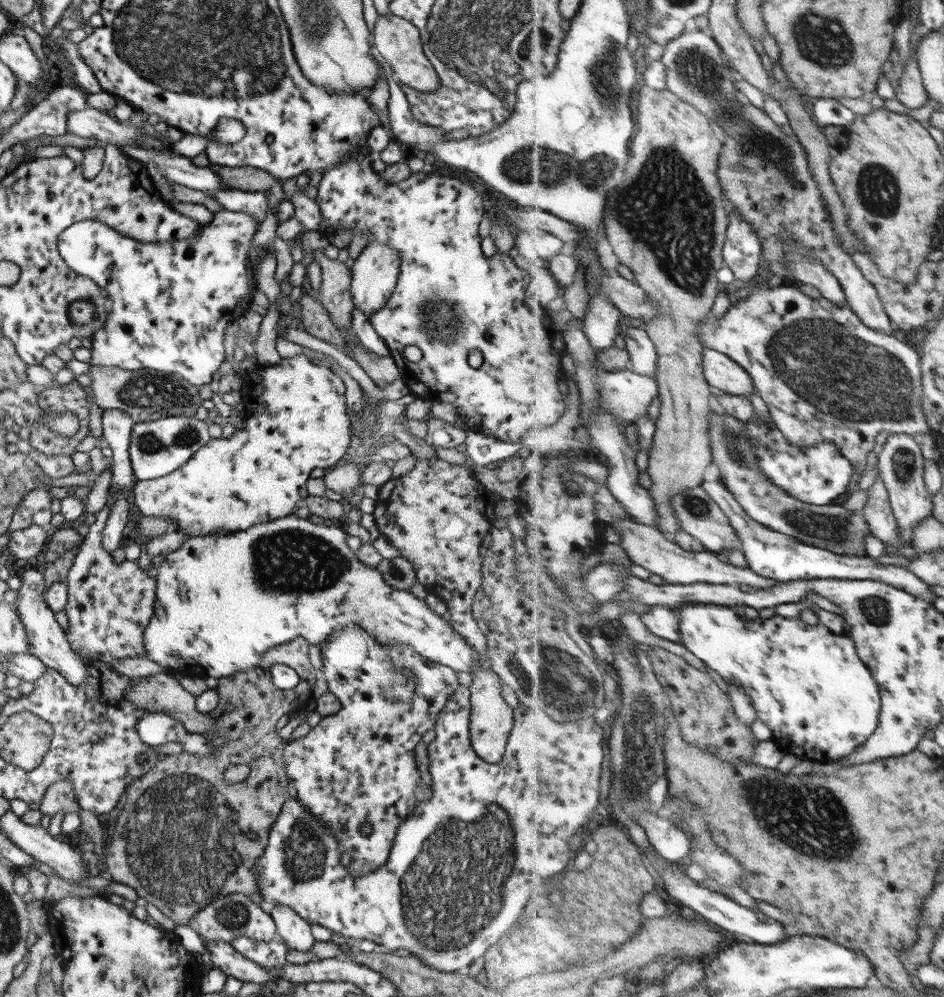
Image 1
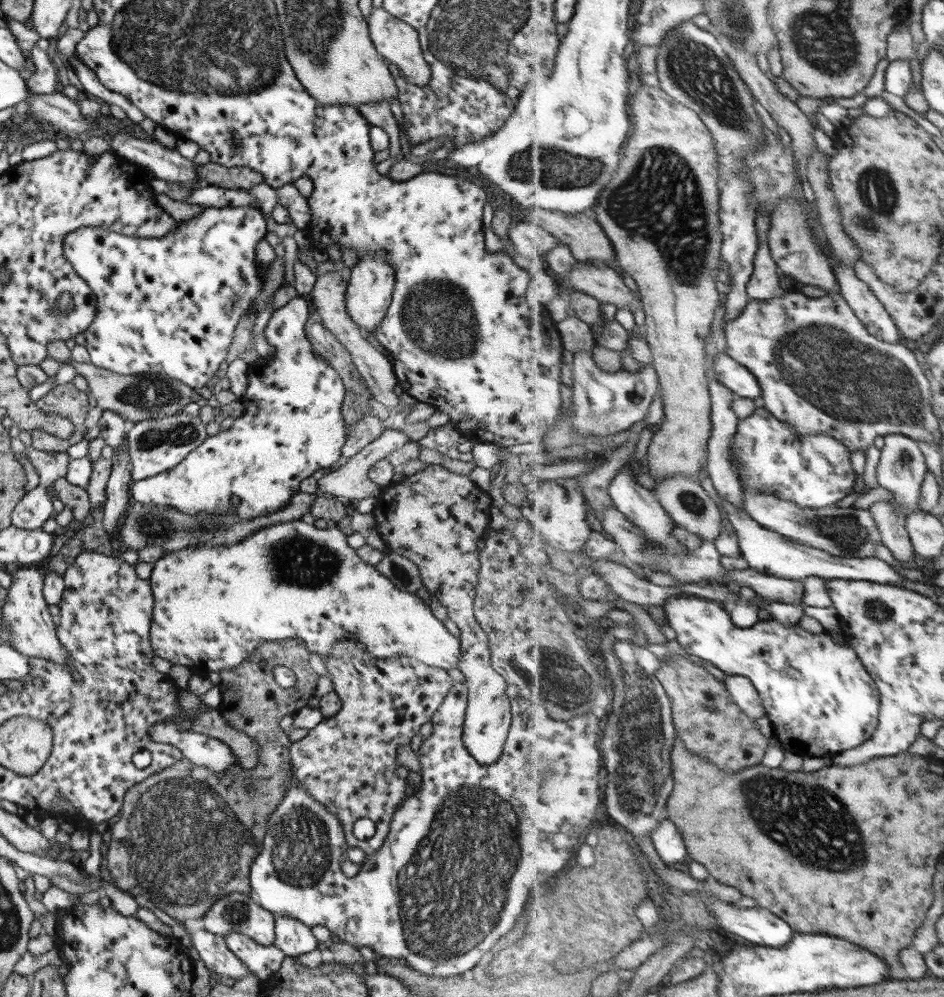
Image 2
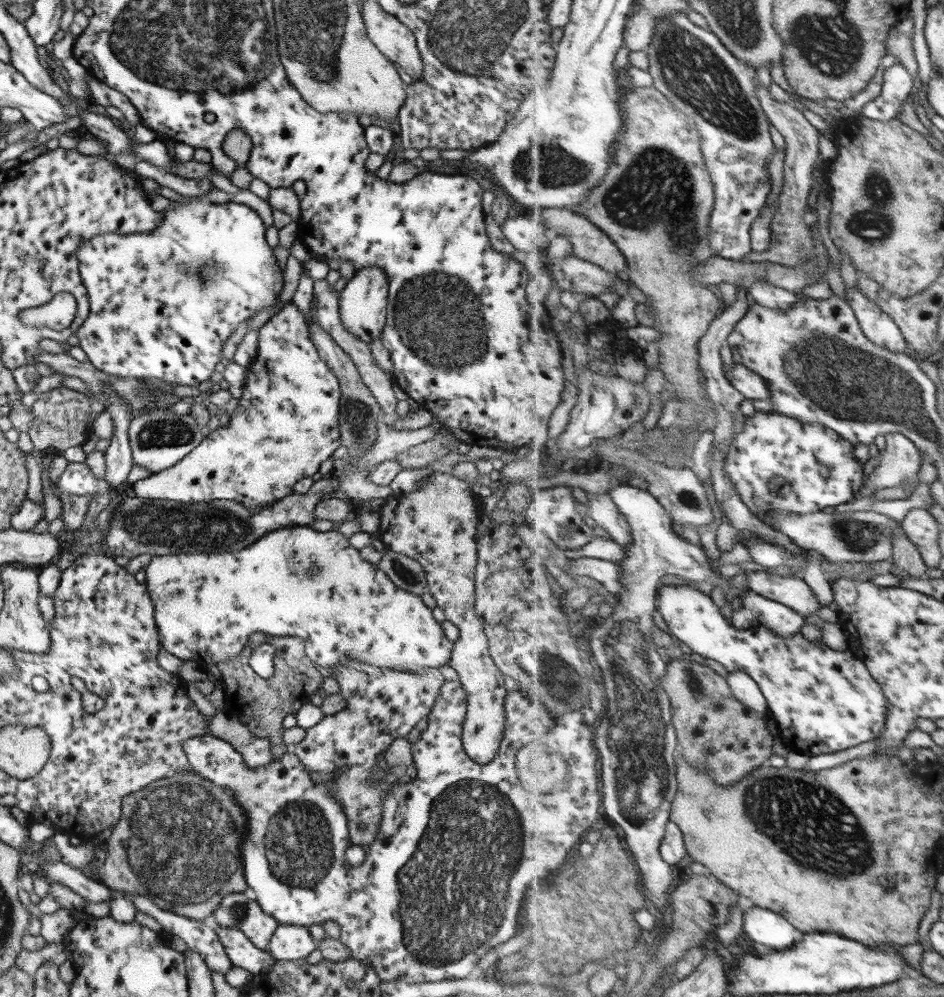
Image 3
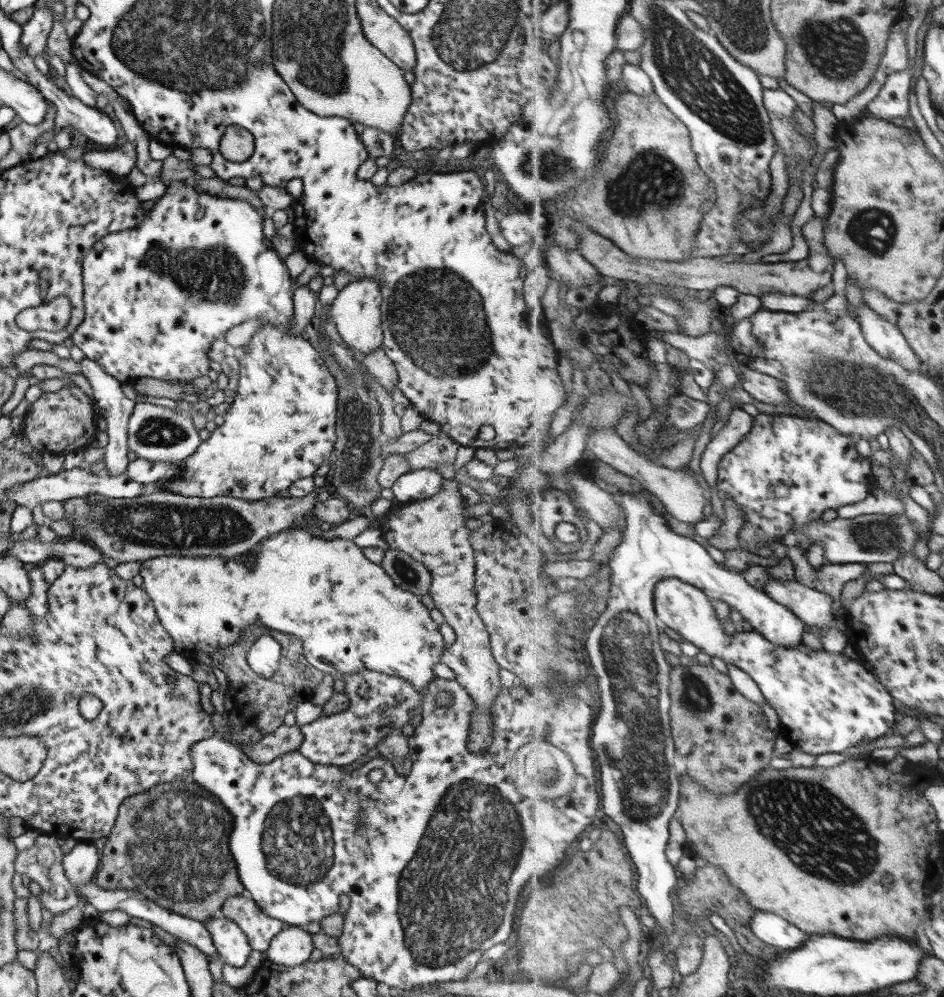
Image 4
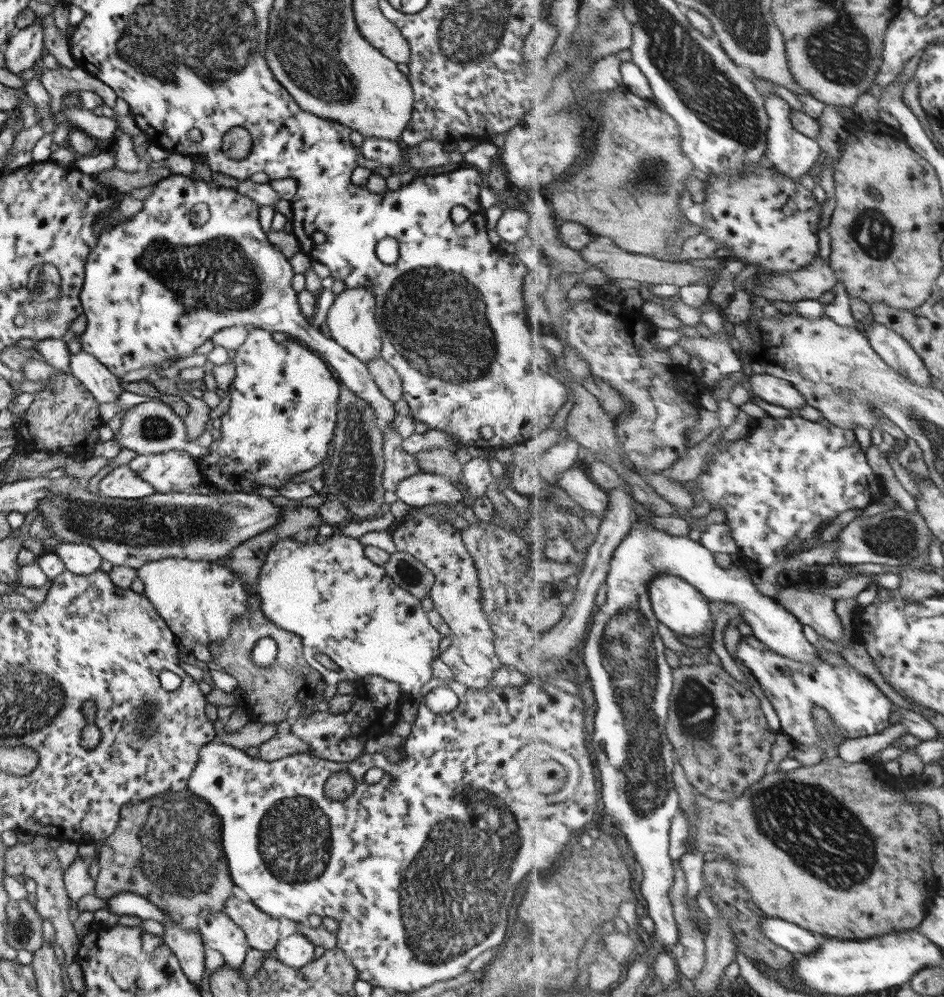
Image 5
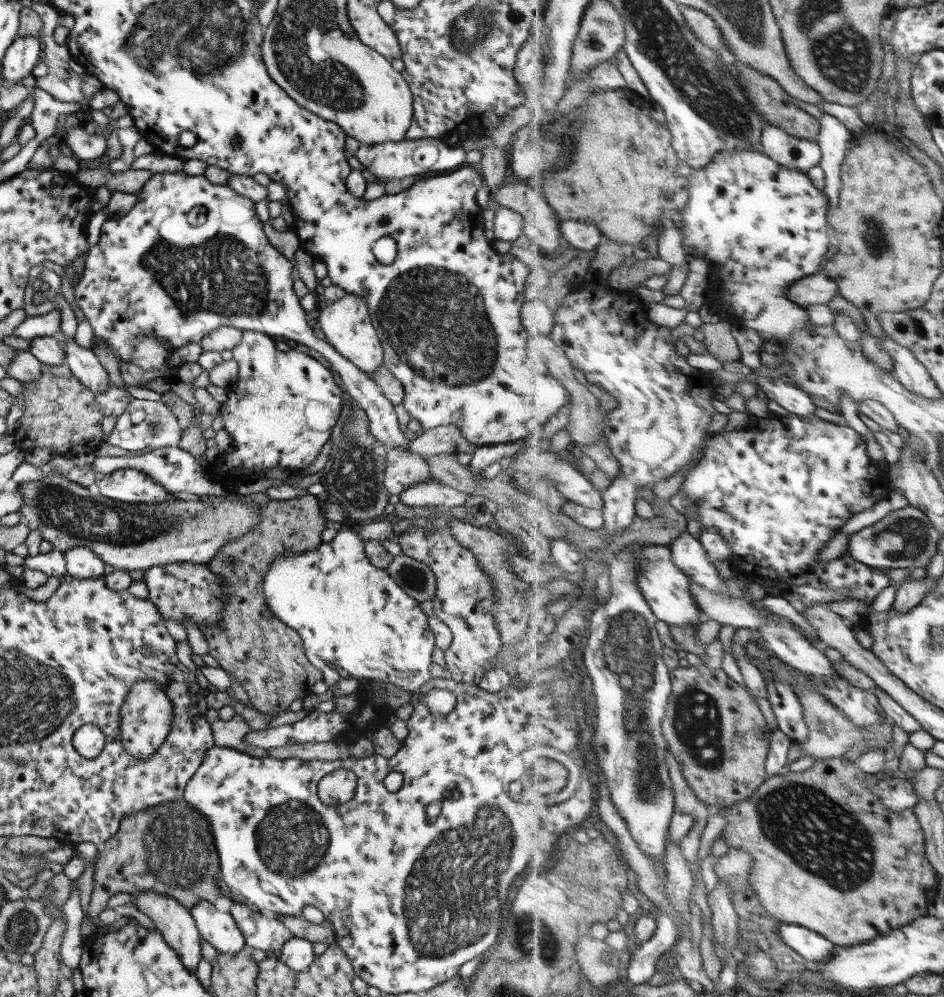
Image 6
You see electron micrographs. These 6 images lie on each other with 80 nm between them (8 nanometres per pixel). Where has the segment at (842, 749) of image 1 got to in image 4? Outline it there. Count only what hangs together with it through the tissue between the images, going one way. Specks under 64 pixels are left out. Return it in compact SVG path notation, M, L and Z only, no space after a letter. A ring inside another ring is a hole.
M677 578L662 580L655 593L660 624L677 632L683 639L701 651L723 659L726 664L742 668L757 682L764 698L777 712L780 720L780 735L785 736L794 747L814 756L827 752L841 752L860 742L871 742L890 734L896 724L896 705L887 688L878 681L863 663L841 653L817 651L803 645L787 648L767 640L759 631L742 631L733 635L725 634L723 624L715 614L714 602L700 588Z

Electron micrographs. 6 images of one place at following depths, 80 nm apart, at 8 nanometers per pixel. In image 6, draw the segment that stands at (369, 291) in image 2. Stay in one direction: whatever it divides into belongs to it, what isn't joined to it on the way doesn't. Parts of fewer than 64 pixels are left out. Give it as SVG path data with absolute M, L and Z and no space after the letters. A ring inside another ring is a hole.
M345 293L339 300L325 304L325 307L316 312L313 317L329 345L341 357L347 359L357 369L363 371L369 378L372 378L377 369L381 367L382 349L381 342L379 342L377 333L375 333L375 328L371 325L371 319L369 319L367 301L363 300L363 297Z

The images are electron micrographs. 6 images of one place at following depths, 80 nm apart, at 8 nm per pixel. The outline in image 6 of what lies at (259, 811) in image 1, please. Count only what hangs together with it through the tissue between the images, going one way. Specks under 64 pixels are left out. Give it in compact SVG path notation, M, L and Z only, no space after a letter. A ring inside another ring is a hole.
M300 494L286 501L268 501L260 506L261 516L251 526L250 530L225 545L218 548L205 563L205 567L213 574L222 578L222 584L226 586L228 595L224 607L218 616L218 625L214 627L203 627L202 634L208 642L210 656L213 657L218 666L224 671L230 672L237 677L242 689L246 691L248 702L252 708L260 713L265 713L269 718L275 718L279 712L287 710L289 704L296 698L303 699L311 693L311 686L322 680L322 672L317 670L308 660L300 636L289 629L269 609L262 590L264 575L276 556L280 554L299 554L303 550L313 549L319 546L321 541L319 534L325 528L326 518L317 506L317 500L309 494ZM183 798L148 807L143 811L124 815L119 822L117 833L101 844L95 860L91 864L93 885L91 898L87 906L90 920L97 922L97 916L106 908L106 901L117 892L127 892L133 896L139 894L161 894L173 898L179 906L190 911L197 902L205 901L213 904L223 896L216 882L218 881L218 858L213 845L213 837L209 831L209 822Z

